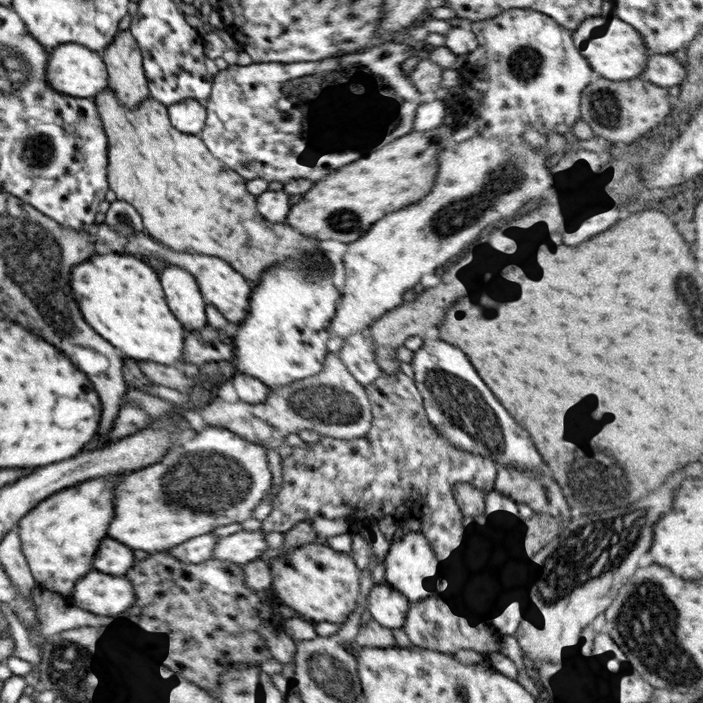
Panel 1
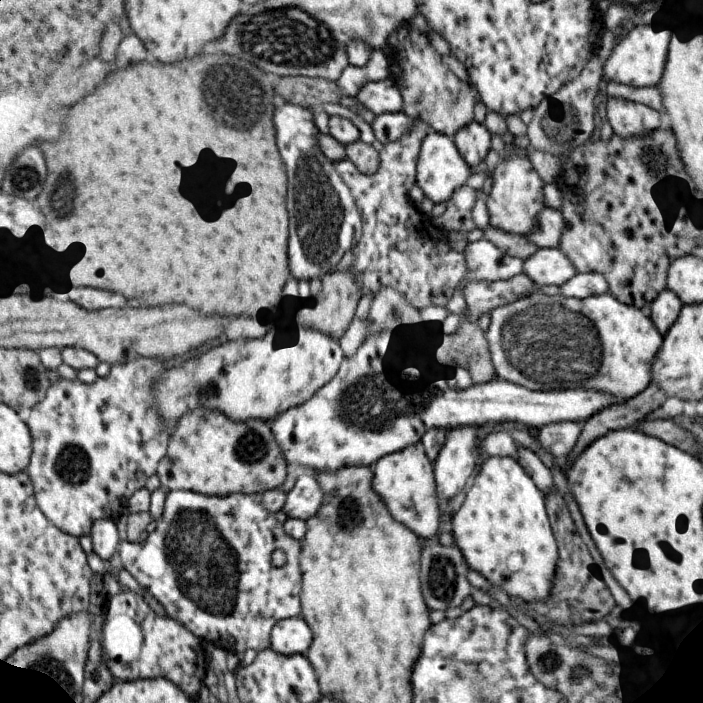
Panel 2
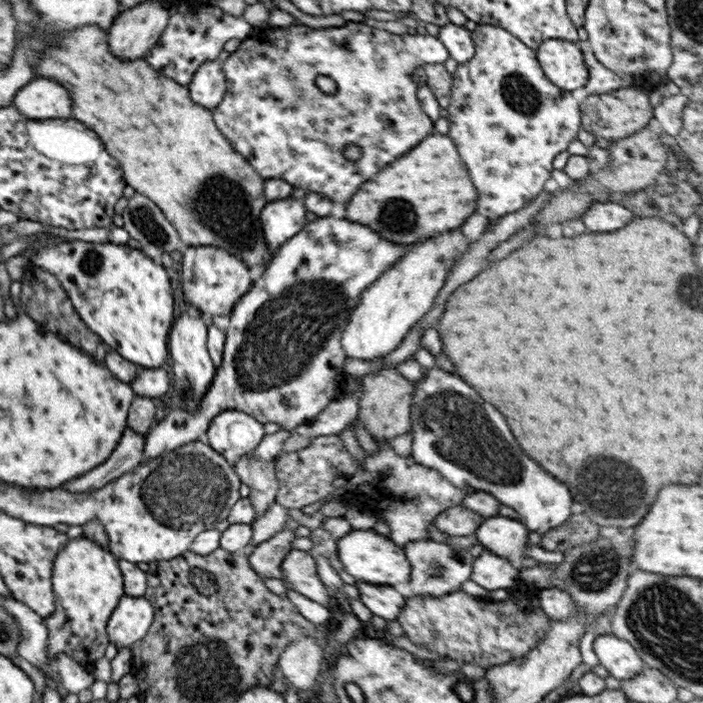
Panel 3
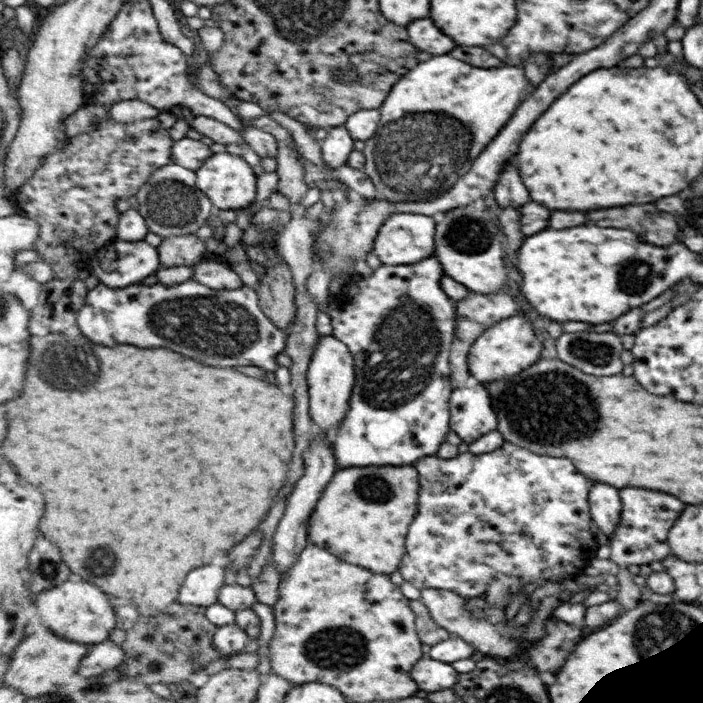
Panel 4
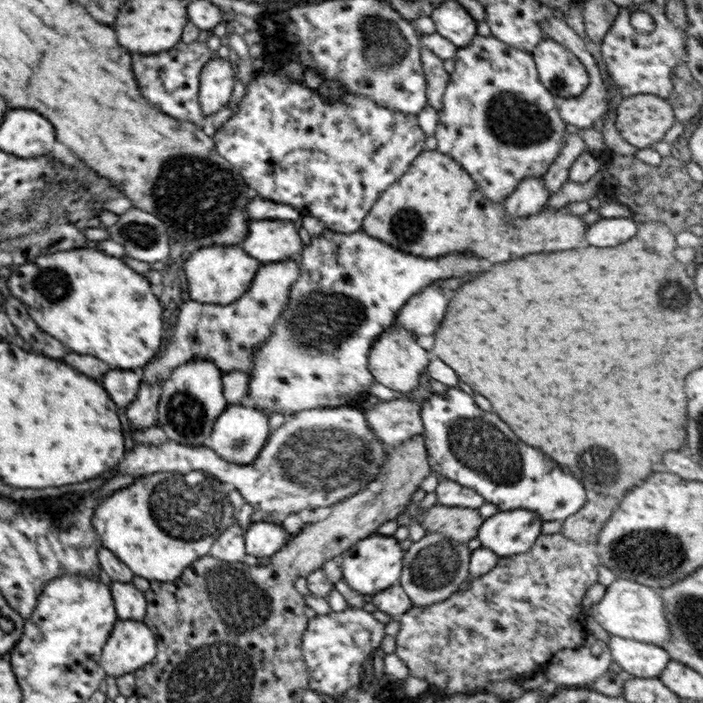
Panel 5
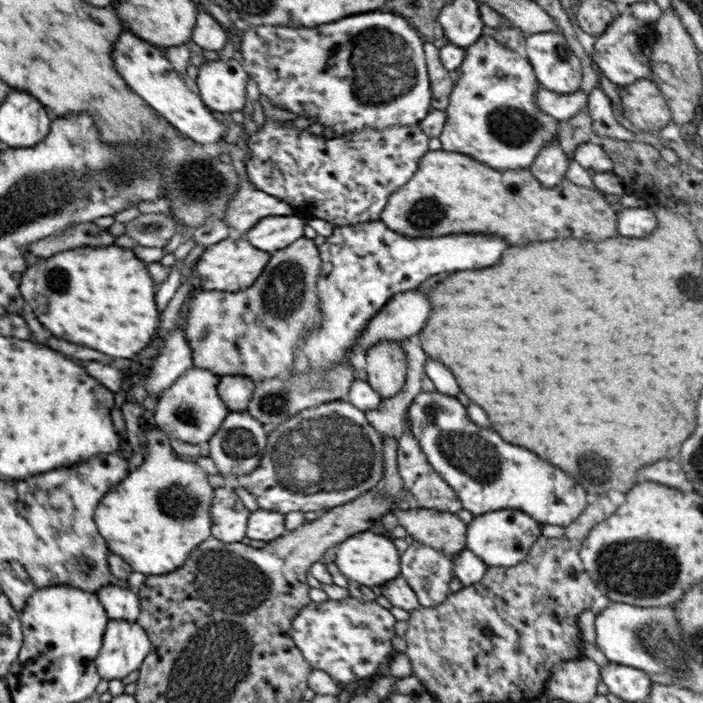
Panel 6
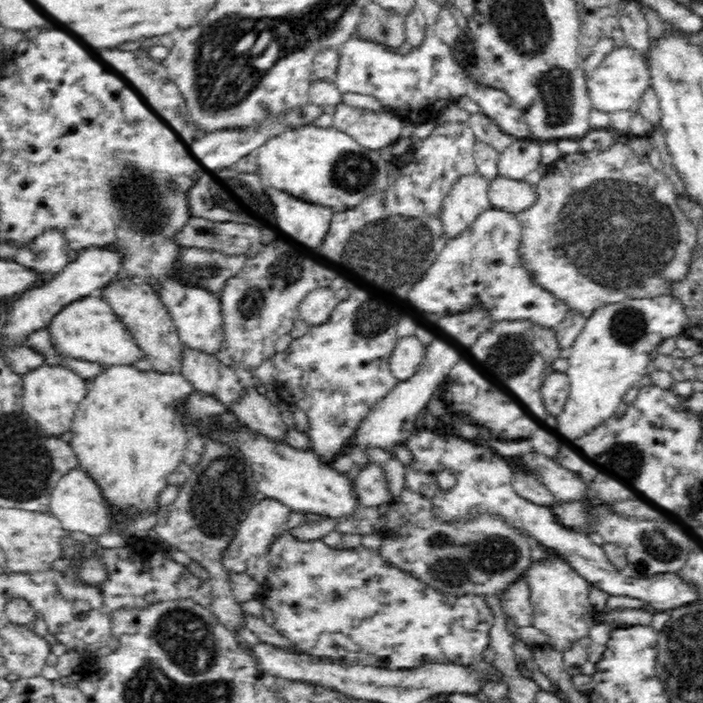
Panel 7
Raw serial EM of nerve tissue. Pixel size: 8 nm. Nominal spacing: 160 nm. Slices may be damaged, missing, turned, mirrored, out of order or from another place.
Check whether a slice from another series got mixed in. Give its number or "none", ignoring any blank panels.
7

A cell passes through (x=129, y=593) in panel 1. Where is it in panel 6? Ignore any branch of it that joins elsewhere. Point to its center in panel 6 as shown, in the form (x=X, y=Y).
(x=124, y=649)

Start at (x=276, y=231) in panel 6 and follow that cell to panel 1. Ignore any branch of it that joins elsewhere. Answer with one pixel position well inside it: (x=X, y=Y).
(x=273, y=205)

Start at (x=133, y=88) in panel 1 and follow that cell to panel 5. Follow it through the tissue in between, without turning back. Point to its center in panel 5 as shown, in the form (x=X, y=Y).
(x=151, y=23)

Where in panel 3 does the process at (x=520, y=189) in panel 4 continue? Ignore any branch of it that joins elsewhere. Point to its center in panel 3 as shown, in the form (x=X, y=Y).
(x=129, y=454)

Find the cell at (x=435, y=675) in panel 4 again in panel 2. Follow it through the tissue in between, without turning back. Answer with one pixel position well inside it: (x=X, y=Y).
(x=105, y=537)

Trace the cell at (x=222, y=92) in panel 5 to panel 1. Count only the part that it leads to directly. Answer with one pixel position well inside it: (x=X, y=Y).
(x=189, y=117)

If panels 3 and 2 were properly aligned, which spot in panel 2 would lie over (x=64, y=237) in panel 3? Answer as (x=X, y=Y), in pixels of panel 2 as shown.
(x=529, y=623)

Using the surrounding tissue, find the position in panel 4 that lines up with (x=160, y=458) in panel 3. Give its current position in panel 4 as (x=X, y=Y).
(x=468, y=174)

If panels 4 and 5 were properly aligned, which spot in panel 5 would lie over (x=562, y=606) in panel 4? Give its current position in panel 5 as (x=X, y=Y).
(x=301, y=29)

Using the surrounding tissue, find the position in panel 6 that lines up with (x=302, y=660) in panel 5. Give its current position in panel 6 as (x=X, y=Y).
(x=301, y=634)

